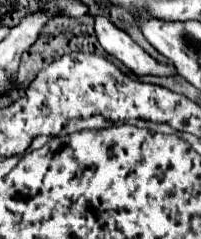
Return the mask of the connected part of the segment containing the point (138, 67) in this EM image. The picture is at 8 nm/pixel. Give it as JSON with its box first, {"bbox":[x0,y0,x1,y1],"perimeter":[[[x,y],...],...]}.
{"bbox":[95,17,173,75],"perimeter":[[[95,17],[95,35],[101,47],[119,59],[125,67],[129,67],[137,75],[173,75],[173,65],[161,65],[151,55],[147,55],[135,41],[115,27],[107,17]]]}

